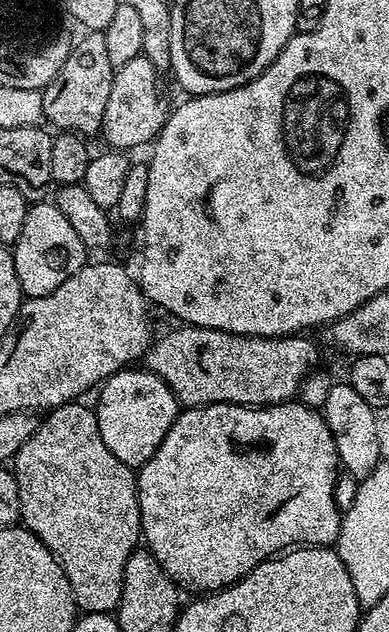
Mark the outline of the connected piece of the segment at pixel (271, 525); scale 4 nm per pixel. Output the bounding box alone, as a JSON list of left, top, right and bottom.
[136,402,341,594]

